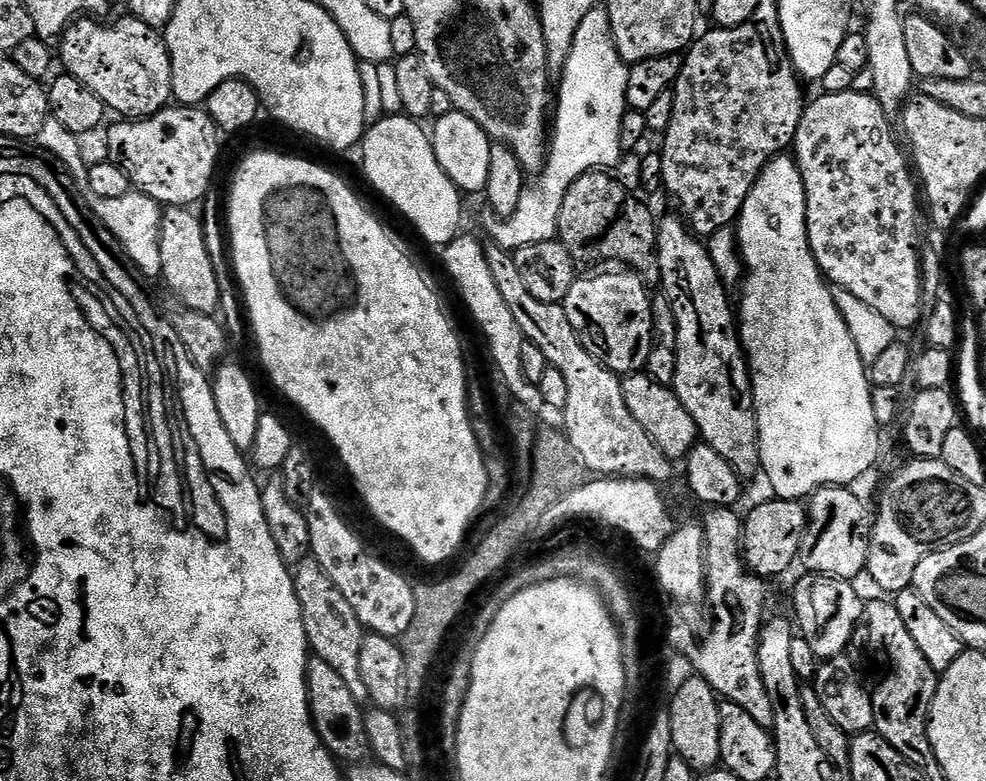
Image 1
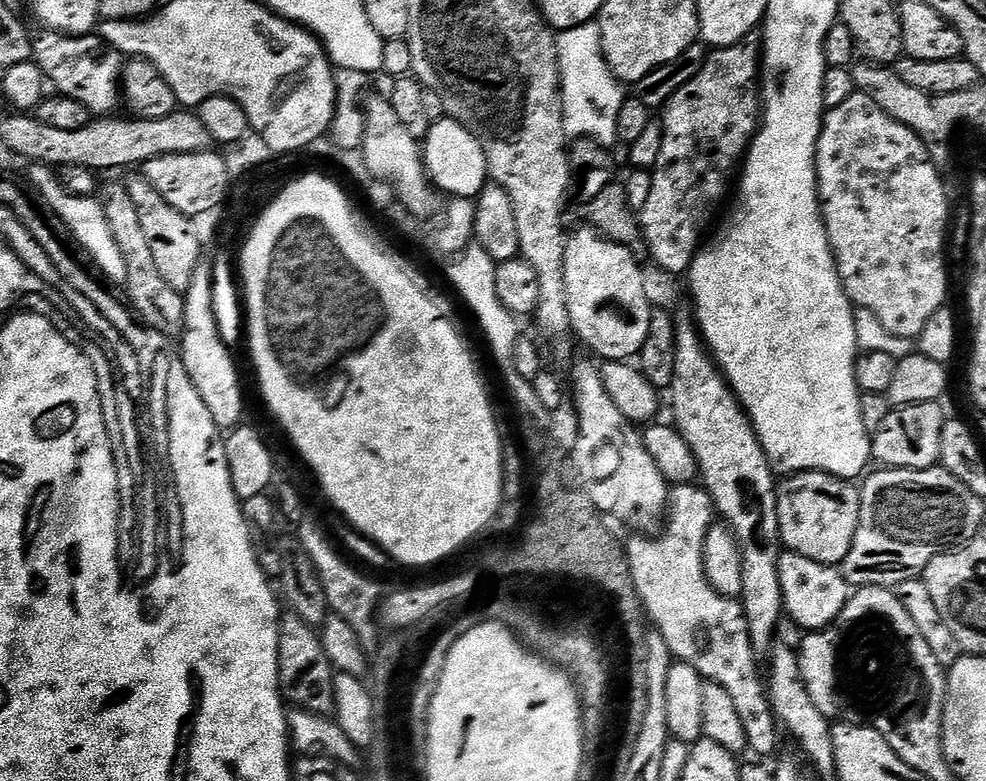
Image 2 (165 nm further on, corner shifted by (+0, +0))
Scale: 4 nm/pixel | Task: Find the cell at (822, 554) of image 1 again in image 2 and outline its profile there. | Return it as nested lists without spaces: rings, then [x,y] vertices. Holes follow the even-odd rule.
[[[797,472],[779,481],[776,505],[780,539],[787,551],[802,554],[802,558],[814,558],[814,562],[843,565],[846,554],[850,554],[850,546],[854,546],[854,534],[858,530],[860,488],[853,481],[841,480],[839,476],[830,476],[827,472]]]

